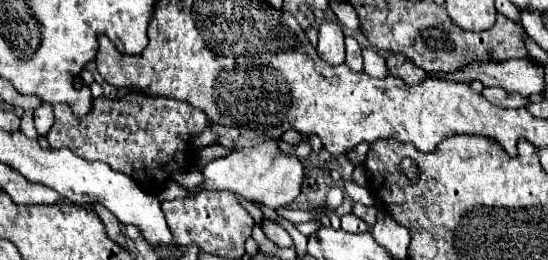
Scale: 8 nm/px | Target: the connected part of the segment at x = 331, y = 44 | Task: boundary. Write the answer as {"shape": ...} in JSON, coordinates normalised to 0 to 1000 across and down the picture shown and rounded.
{"shape":[[[591,81],[584,96],[584,135],[580,135],[580,212],[602,242],[602,250],[620,250],[628,242],[628,127],[617,88],[599,88]]]}

